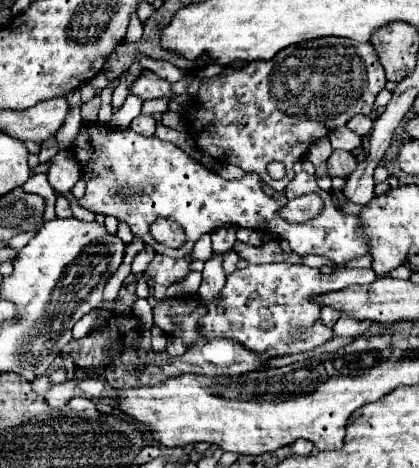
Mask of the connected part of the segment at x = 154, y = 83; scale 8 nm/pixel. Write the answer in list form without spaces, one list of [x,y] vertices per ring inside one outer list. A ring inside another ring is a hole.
[[[141,70],[141,74],[135,78],[135,82],[131,84],[131,90],[135,96],[143,98],[143,100],[153,100],[153,98],[173,98],[171,94],[171,86],[167,80],[155,76],[155,72],[151,70]]]

